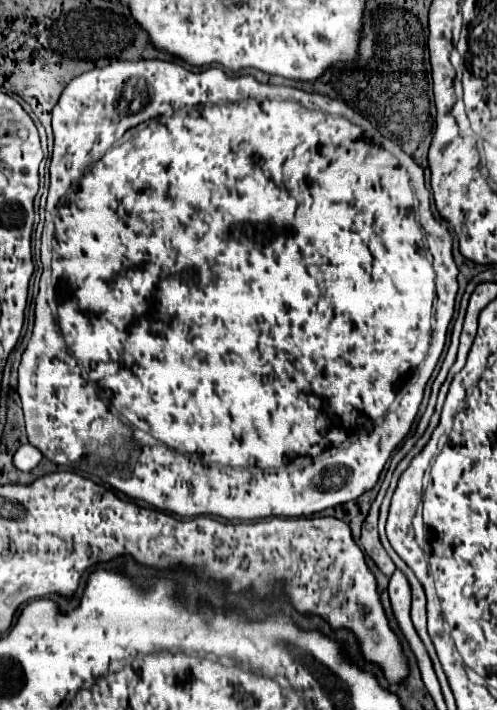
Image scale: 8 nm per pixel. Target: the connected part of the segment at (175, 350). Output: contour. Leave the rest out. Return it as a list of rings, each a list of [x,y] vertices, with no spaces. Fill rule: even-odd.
[[[158,59],[114,61],[108,67],[92,69],[72,79],[52,111],[52,129],[54,153],[50,163],[48,209],[58,209],[58,213],[54,213],[52,249],[56,317],[52,311],[52,295],[38,295],[34,333],[18,367],[18,395],[24,409],[28,441],[38,447],[46,459],[70,469],[80,469],[82,459],[88,461],[88,457],[96,457],[98,461],[94,465],[102,465],[102,469],[88,463],[82,467],[82,473],[96,473],[104,483],[124,495],[144,499],[156,509],[180,517],[214,515],[228,521],[308,517],[328,507],[354,501],[372,489],[388,457],[414,423],[424,387],[445,345],[458,292],[452,237],[446,225],[432,219],[432,194],[425,187],[423,169],[398,143],[380,135],[370,121],[342,101],[324,95],[306,95],[292,87],[262,85],[252,77],[230,77],[218,67],[188,71],[178,63]],[[126,133],[130,133],[128,141],[120,143]],[[88,151],[106,151],[100,159],[90,163],[90,171]],[[426,355],[428,363],[422,363]],[[76,361],[84,365],[90,382],[82,377]],[[94,385],[106,391],[110,405],[114,405],[120,417],[126,417],[130,425],[124,425],[118,415],[110,413],[108,401],[94,395]],[[134,427],[150,433],[160,443],[140,444],[134,438]],[[141,448],[142,459],[138,459],[138,465],[132,469],[132,453],[140,452]],[[104,469],[118,473],[112,471],[108,477]]]

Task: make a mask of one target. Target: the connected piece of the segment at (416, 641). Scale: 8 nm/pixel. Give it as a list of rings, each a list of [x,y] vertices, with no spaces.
[[[394,571],[394,575],[390,577],[390,585],[388,585],[388,595],[390,595],[390,603],[392,603],[392,613],[396,617],[396,623],[402,631],[402,635],[406,637],[406,641],[412,647],[412,653],[416,657],[418,667],[432,667],[432,661],[410,621],[410,585],[406,581],[406,577],[402,575],[402,571]]]

